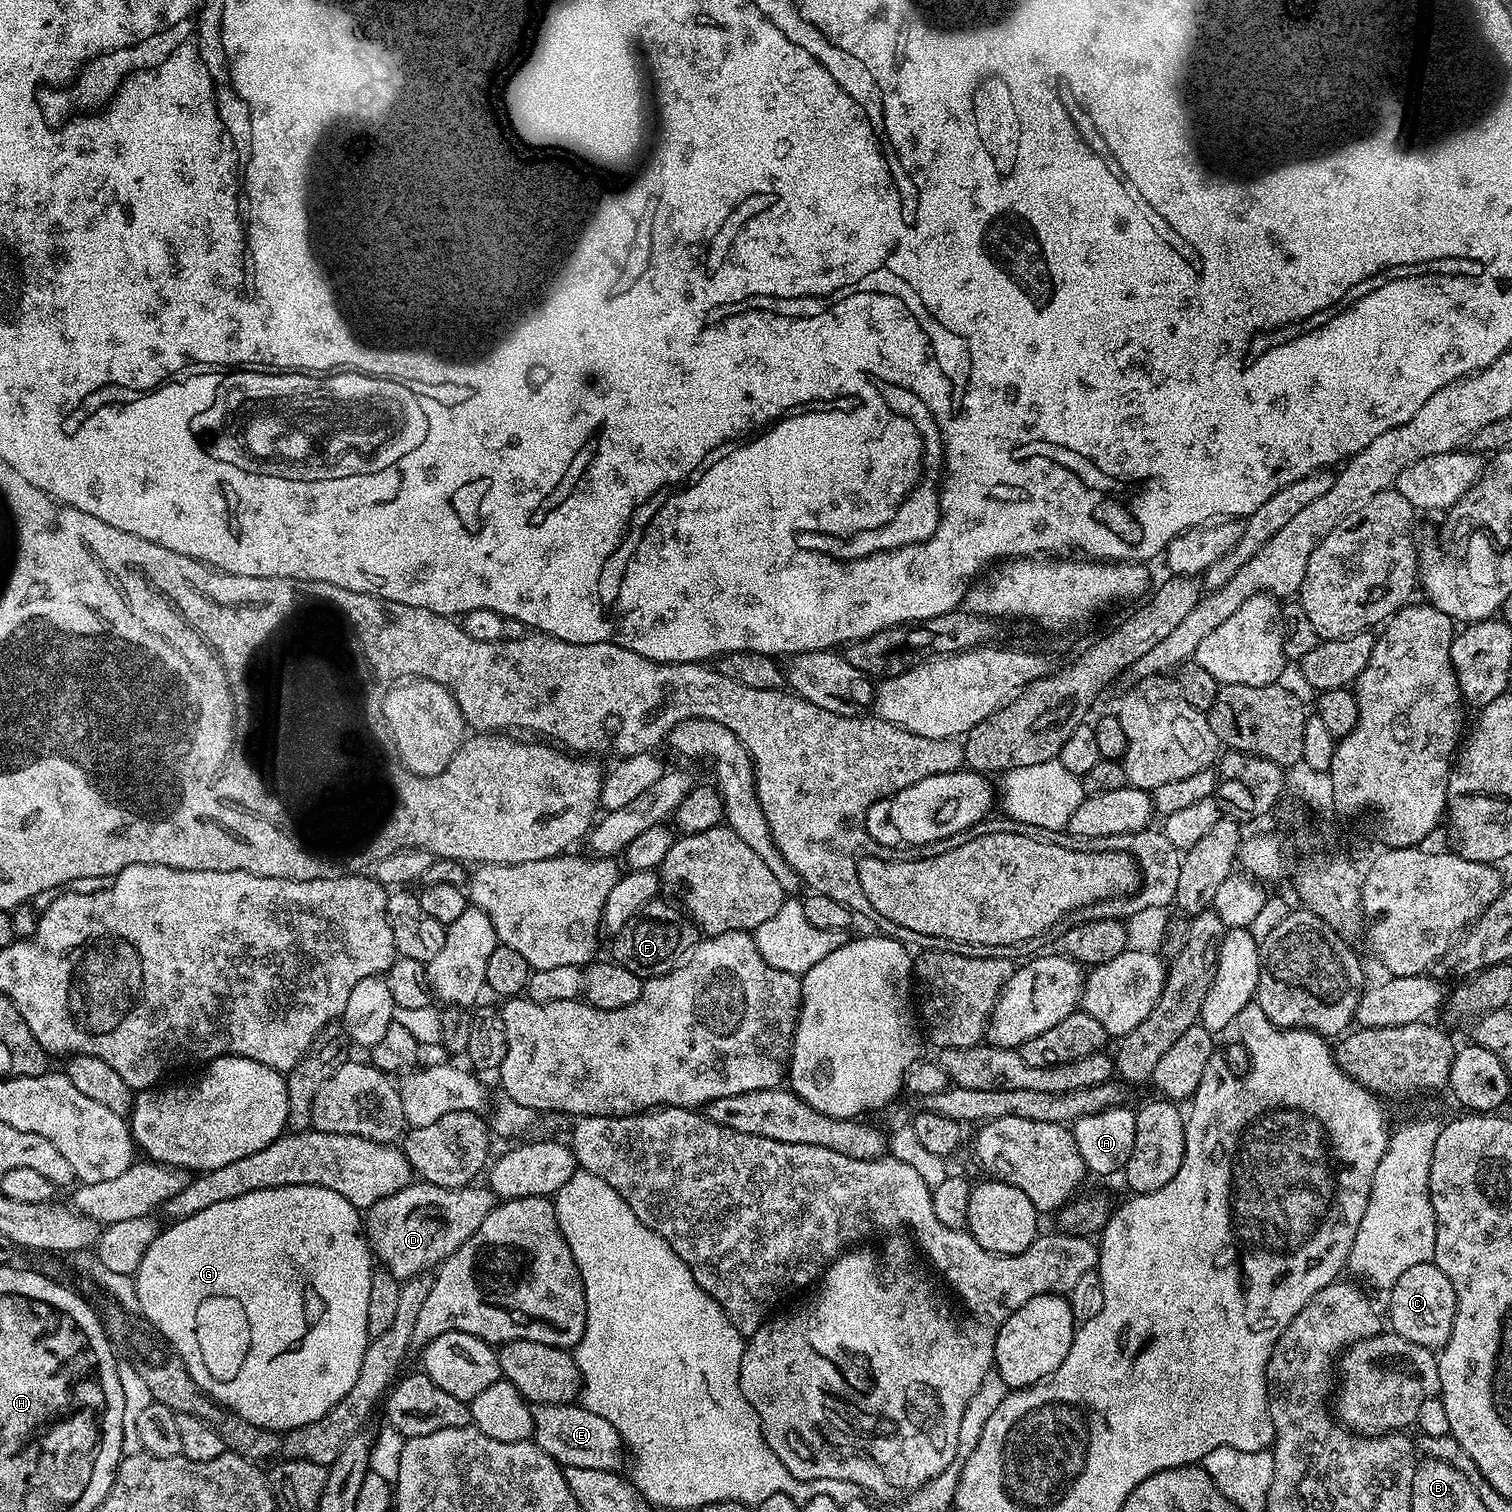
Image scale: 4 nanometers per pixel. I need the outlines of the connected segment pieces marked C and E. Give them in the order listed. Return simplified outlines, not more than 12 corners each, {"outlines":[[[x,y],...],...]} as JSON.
{"outlines":[[[1435,1262],[1406,1270],[1387,1296],[1391,1331],[1446,1346],[1456,1295]],[[580,1404],[535,1405],[533,1441],[564,1468],[611,1472],[614,1426]]]}

